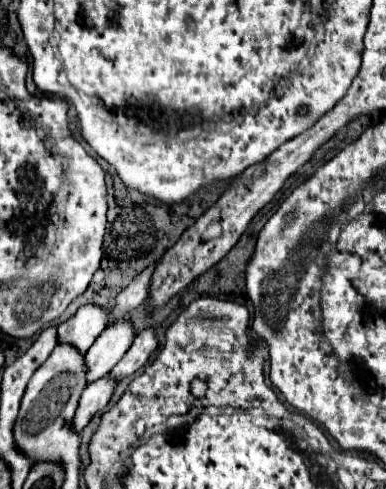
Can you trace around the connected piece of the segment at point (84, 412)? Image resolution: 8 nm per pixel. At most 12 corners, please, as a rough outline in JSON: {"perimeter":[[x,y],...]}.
{"perimeter":[[97,380],[81,394],[71,428],[81,432],[107,406],[115,386]]}

